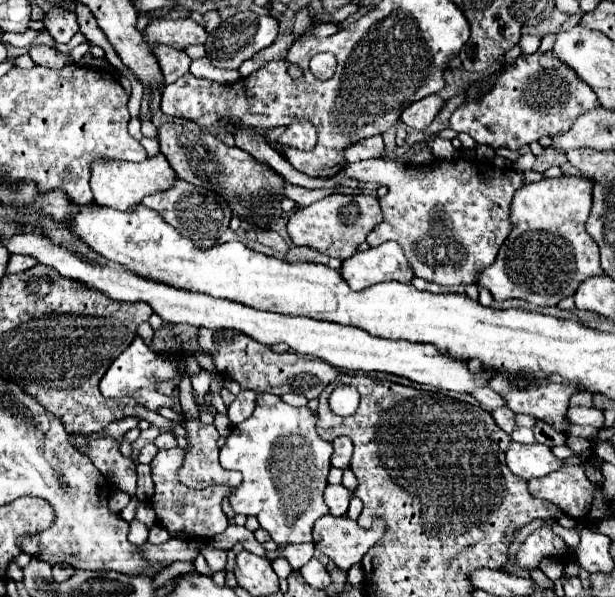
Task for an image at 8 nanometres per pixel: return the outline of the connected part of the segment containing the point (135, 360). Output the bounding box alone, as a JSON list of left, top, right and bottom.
[99,335,201,411]

